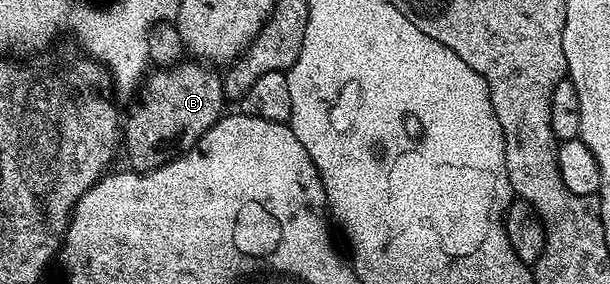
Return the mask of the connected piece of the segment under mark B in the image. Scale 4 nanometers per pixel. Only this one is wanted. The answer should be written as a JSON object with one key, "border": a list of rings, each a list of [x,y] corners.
{"border":[[[188,62],[153,70],[139,88],[140,100],[126,115],[122,147],[128,150],[128,159],[132,162],[129,164],[141,173],[160,167],[177,153],[189,151],[225,114],[221,76],[215,75],[212,72],[215,70],[203,62]]]}

